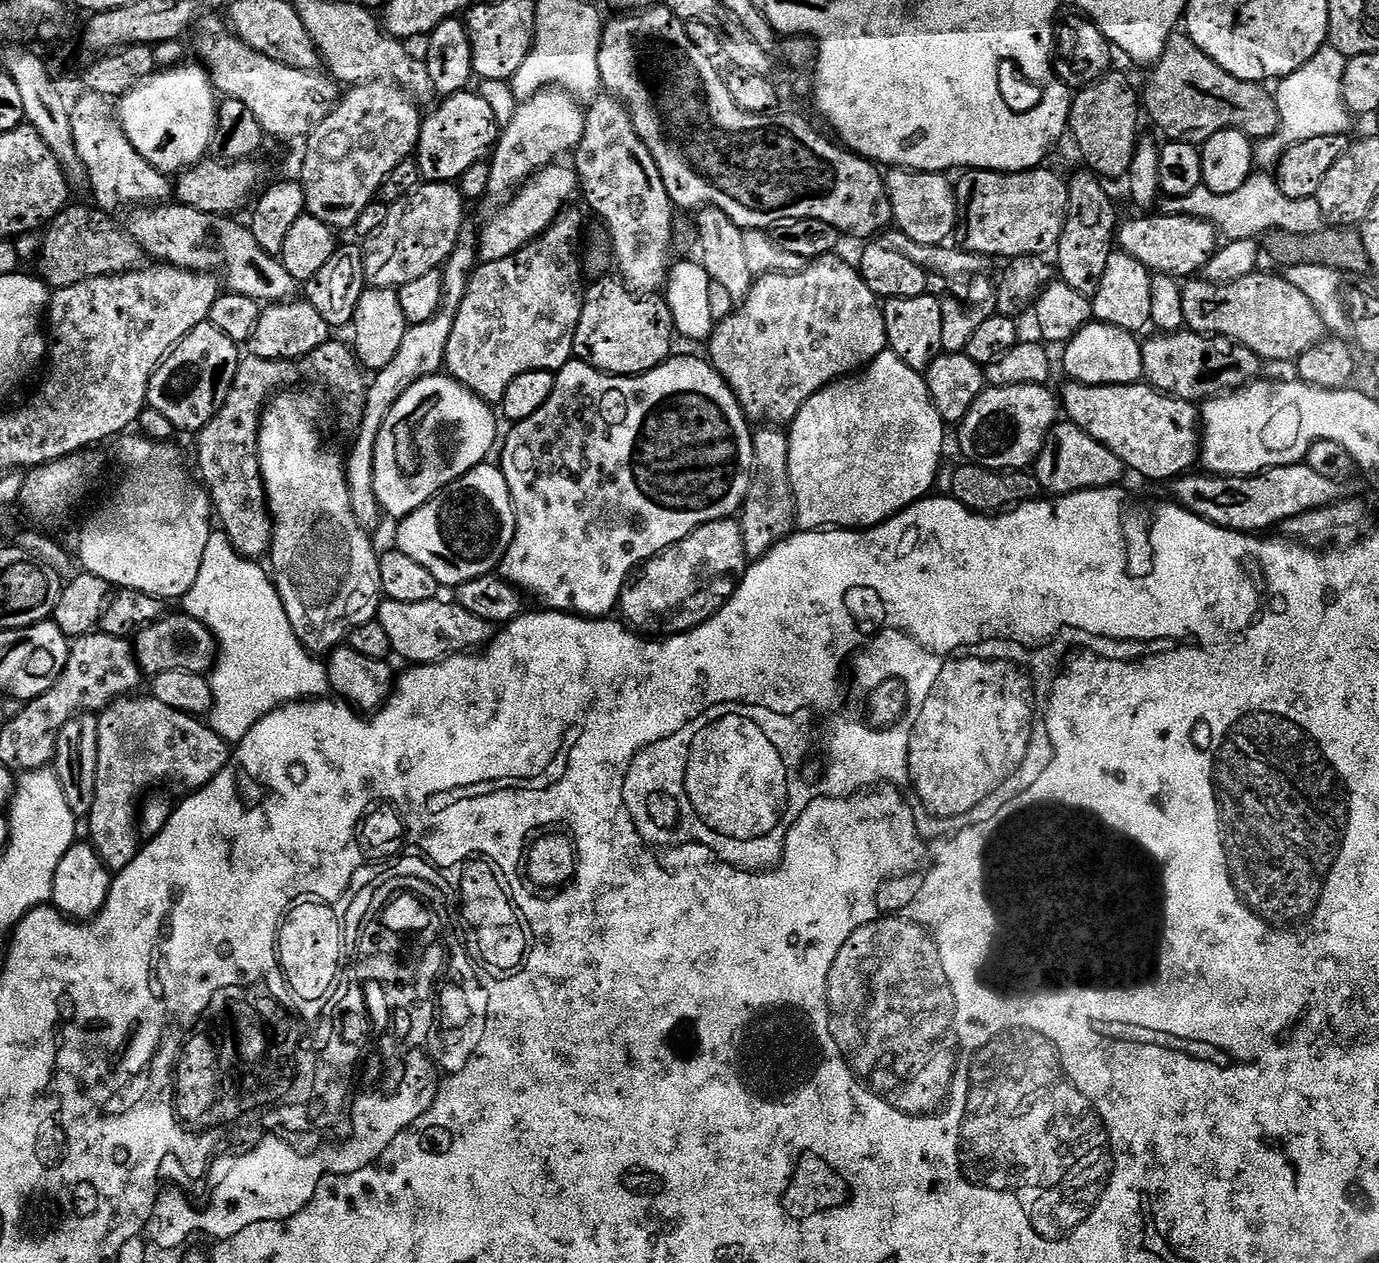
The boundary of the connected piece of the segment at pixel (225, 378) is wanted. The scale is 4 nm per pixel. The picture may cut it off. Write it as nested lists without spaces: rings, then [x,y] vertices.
[[[207,322],[199,324],[176,343],[176,347],[154,370],[148,387],[147,407],[162,414],[176,430],[199,433],[222,406],[241,359],[241,349],[233,340],[226,338],[222,330]]]

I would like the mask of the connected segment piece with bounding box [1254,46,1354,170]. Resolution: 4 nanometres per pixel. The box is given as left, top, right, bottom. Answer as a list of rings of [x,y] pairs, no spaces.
[[[1325,46],[1310,58],[1294,74],[1284,77],[1275,85],[1274,95],[1278,114],[1280,115],[1280,128],[1275,136],[1266,140],[1257,140],[1254,144],[1254,164],[1260,170],[1275,169],[1276,163],[1285,148],[1290,144],[1306,142],[1306,138],[1326,138],[1327,136],[1345,135],[1354,121],[1353,113],[1347,111],[1340,94],[1346,58],[1331,46]]]

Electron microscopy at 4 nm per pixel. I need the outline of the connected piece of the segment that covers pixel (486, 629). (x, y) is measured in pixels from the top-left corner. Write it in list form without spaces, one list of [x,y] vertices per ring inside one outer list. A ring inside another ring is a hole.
[[[384,598],[376,612],[376,619],[379,620],[382,630],[386,630],[393,653],[408,660],[409,665],[433,664],[448,656],[483,649],[494,635],[493,625],[462,610],[460,604],[447,604],[443,598],[430,602],[394,602]]]

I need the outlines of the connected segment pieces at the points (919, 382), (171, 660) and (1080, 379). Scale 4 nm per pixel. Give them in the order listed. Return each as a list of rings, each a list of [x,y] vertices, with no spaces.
[[[890,350],[878,354],[863,370],[833,380],[804,403],[788,432],[797,525],[804,530],[873,528],[925,499],[938,484],[944,431],[946,425],[930,398],[927,379]]]
[[[165,614],[153,624],[141,628],[134,636],[134,651],[141,673],[151,678],[166,674],[166,670],[186,670],[190,674],[203,676],[211,673],[216,664],[218,645],[214,634],[198,618],[187,614],[171,616]]]
[[[1093,322],[1063,345],[1064,372],[1069,381],[1090,386],[1126,386],[1144,380],[1141,341],[1118,326]]]

